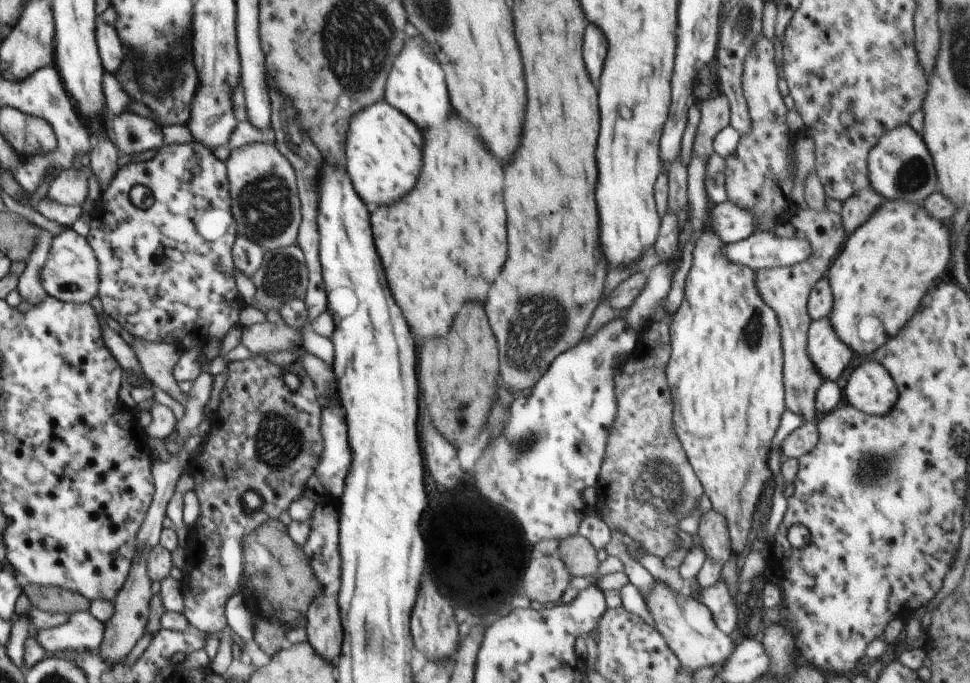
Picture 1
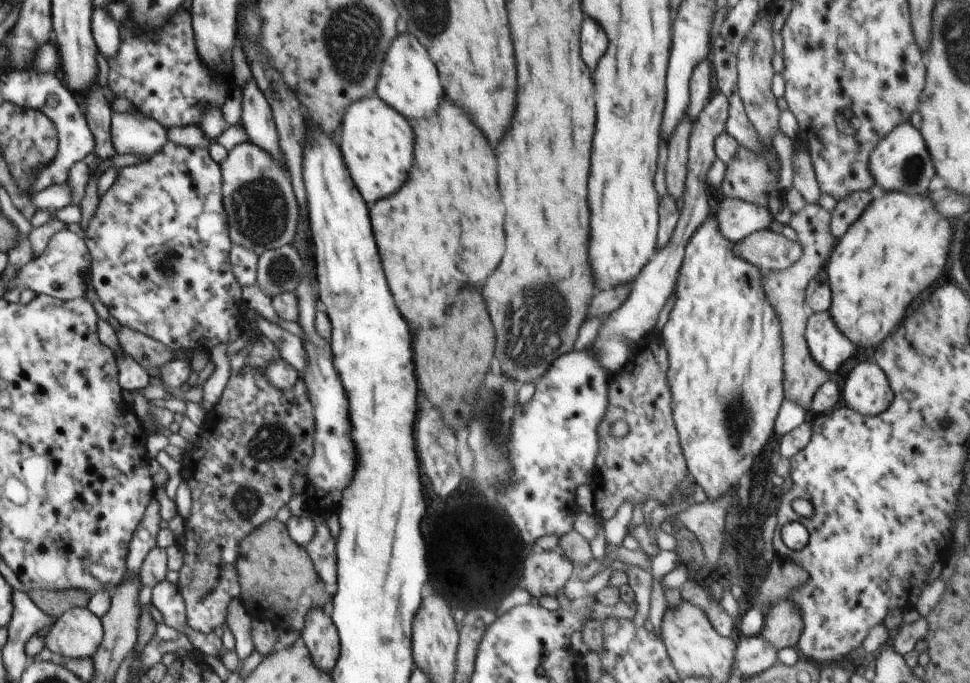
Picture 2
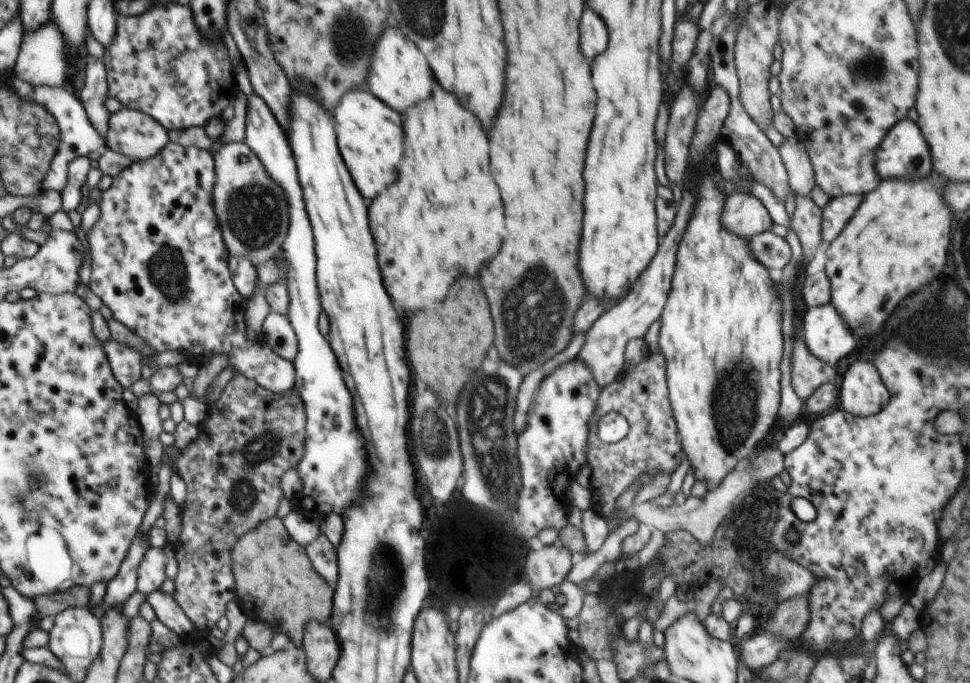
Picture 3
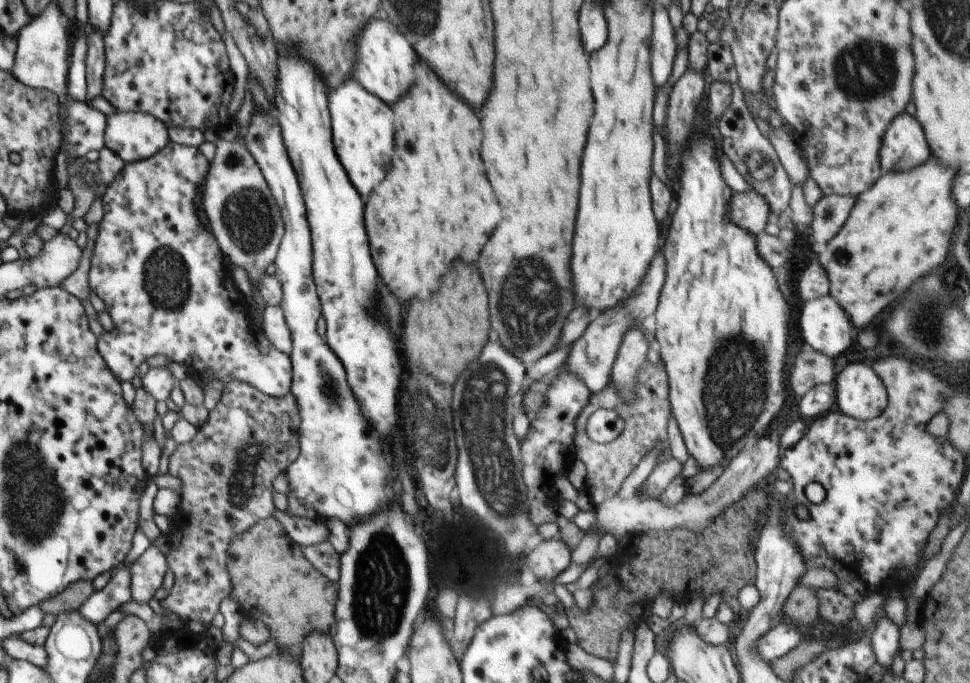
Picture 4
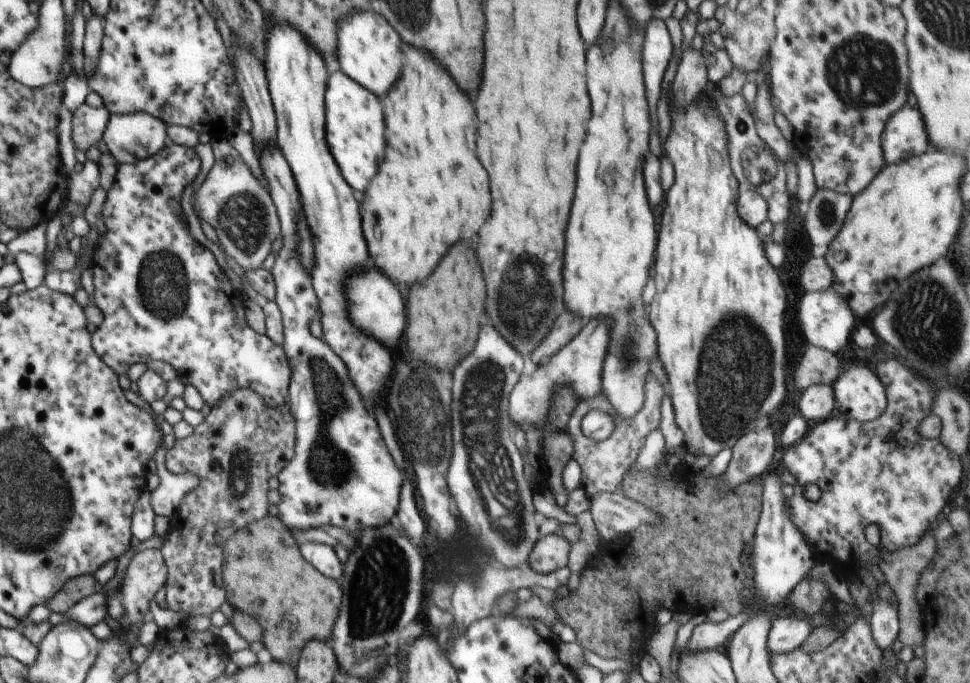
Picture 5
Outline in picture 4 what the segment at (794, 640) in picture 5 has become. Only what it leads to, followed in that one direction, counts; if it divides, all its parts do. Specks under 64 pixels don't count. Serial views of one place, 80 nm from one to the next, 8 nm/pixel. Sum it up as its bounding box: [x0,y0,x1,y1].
[756,622,800,664]

